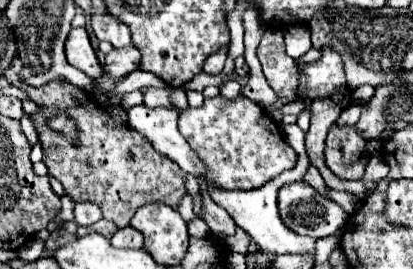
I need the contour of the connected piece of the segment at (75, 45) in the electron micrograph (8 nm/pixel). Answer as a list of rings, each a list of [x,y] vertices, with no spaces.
[[[72,29],[66,39],[66,57],[68,63],[82,73],[86,73],[90,79],[98,79],[104,75],[104,69],[90,45],[86,29]]]

